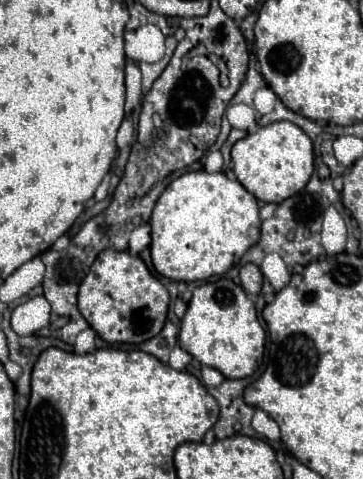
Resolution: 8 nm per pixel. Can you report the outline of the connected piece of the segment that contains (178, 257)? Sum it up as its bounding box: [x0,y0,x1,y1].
[151,171,259,281]

